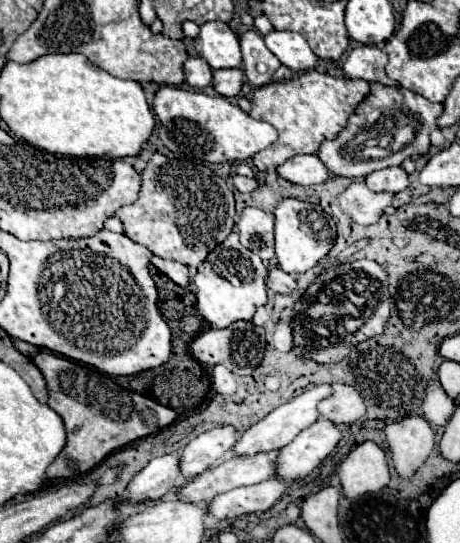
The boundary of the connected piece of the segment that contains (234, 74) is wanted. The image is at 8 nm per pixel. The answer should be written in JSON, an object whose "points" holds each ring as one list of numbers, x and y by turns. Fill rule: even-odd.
{"points":[[237,68,213,70,213,88,221,96,237,96,241,92,241,78,243,70]]}

